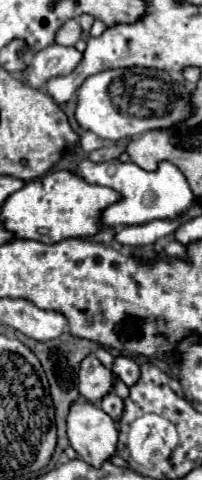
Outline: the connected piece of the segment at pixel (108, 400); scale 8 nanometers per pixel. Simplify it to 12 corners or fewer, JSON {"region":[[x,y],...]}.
{"region":[[114,391],[102,397],[102,407],[114,421],[120,419],[124,403]]}

